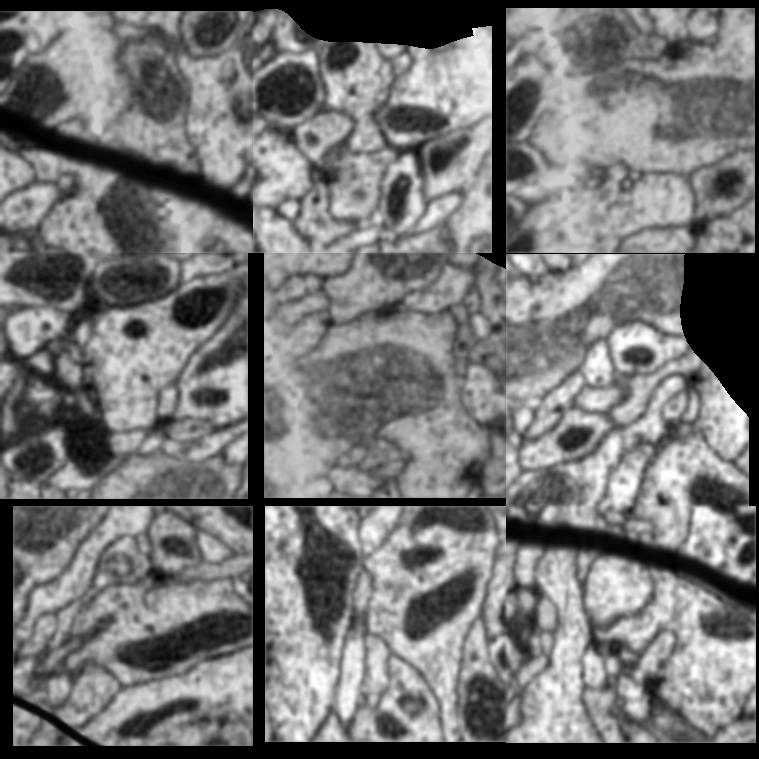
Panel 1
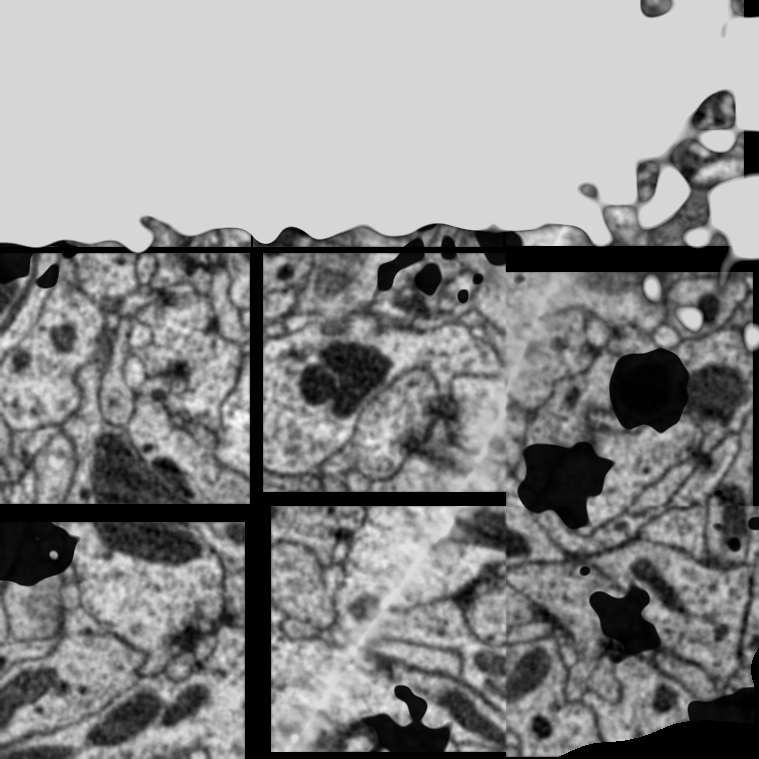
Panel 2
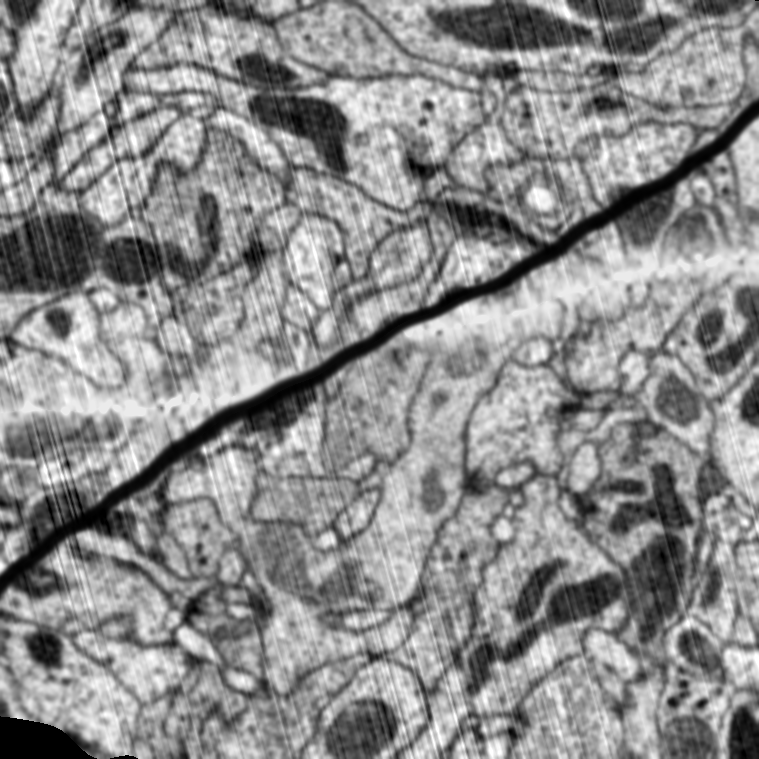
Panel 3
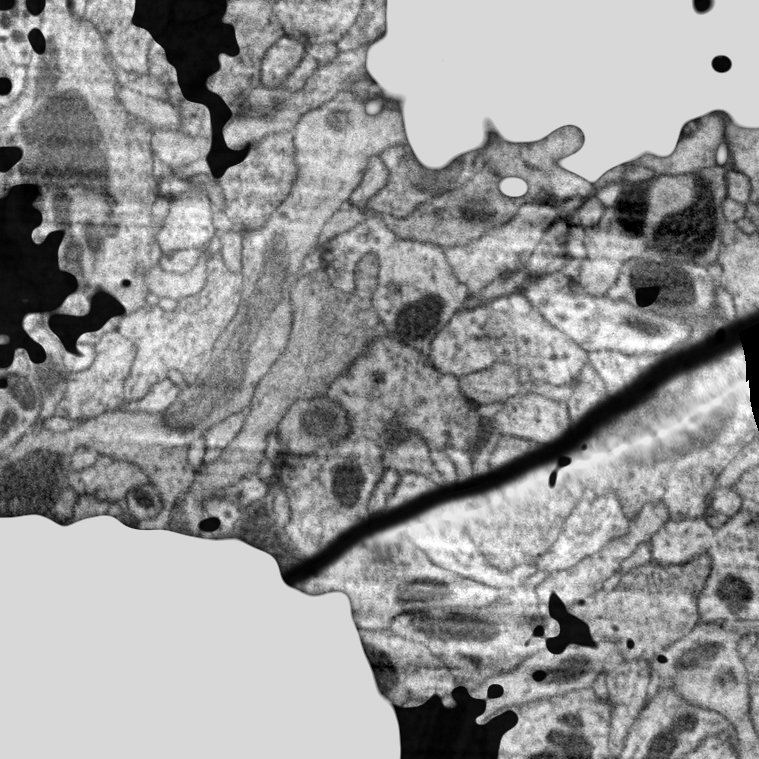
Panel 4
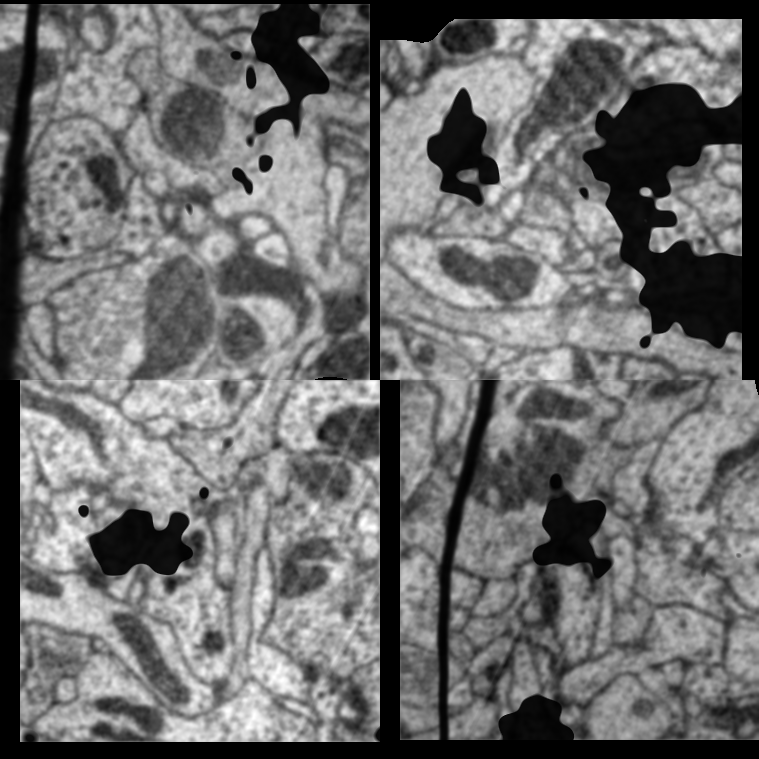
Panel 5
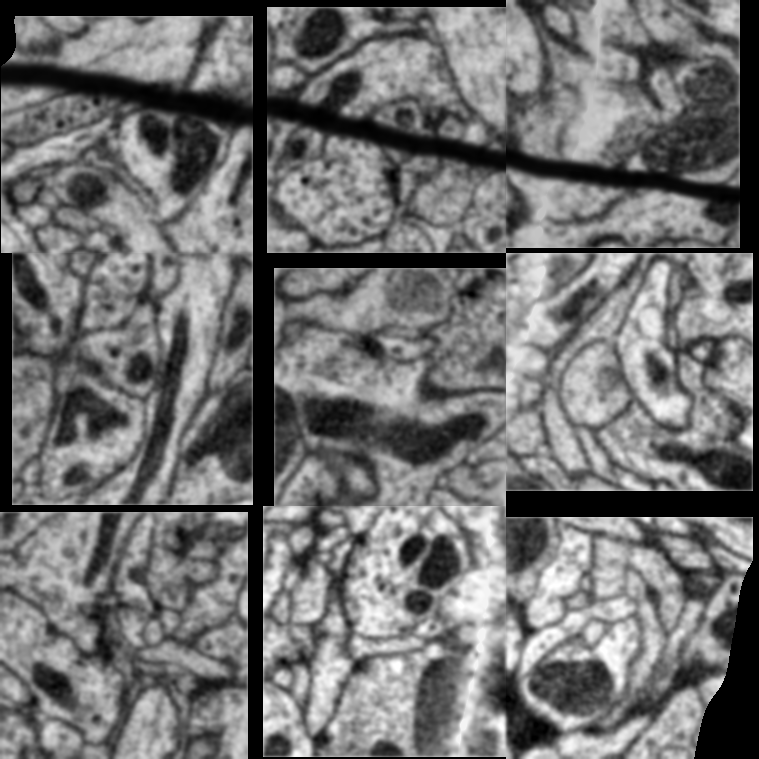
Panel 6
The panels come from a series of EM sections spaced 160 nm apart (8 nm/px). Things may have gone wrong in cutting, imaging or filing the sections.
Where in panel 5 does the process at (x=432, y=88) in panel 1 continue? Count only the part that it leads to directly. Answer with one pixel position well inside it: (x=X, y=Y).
(x=753, y=655)

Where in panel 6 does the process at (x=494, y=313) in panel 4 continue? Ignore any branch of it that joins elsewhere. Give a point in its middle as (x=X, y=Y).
(x=394, y=576)

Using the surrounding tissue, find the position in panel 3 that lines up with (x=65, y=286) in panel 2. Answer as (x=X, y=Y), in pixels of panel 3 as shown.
(x=703, y=425)

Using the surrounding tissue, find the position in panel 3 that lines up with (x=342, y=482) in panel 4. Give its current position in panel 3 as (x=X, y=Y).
(x=375, y=269)

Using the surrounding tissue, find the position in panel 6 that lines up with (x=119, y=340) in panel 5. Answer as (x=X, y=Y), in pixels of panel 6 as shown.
(x=398, y=723)

